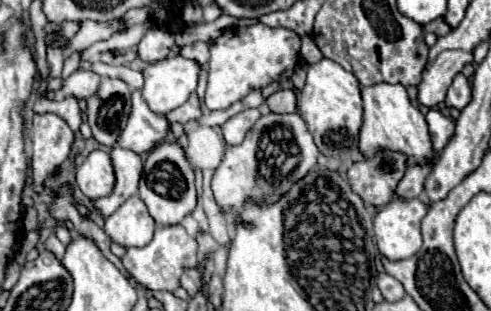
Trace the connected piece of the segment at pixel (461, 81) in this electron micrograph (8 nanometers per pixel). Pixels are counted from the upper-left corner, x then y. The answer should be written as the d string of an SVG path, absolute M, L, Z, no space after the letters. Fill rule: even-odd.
M460 73L456 79L454 79L454 83L452 83L452 87L448 89L448 93L446 93L446 107L448 109L464 109L466 105L468 105L468 101L470 101L470 83L468 83L468 79Z

